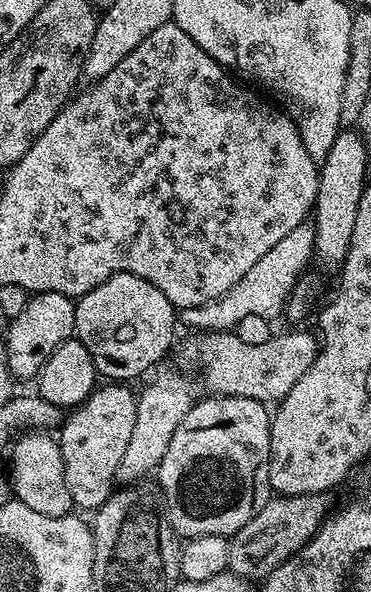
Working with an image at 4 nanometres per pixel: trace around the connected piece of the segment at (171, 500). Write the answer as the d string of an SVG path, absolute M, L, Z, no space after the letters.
M213 395L197 402L179 421L179 429L175 429L175 437L171 437L171 445L167 445L167 453L163 453L163 461L155 472L156 482L161 485L165 494L165 510L169 524L178 536L194 539L204 535L224 535L231 537L263 505L271 498L269 485L269 454L271 453L271 411L259 401L251 401L247 397L227 397Z

